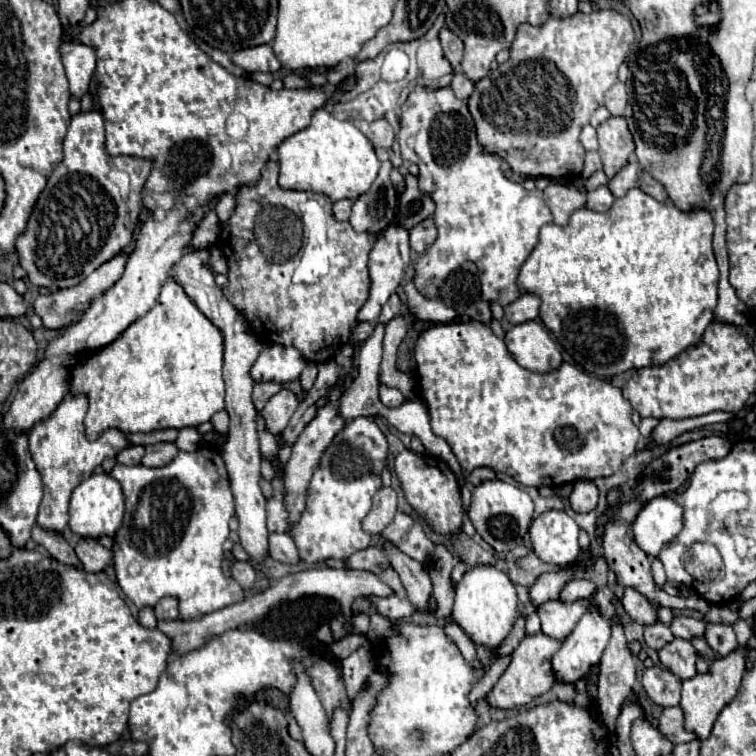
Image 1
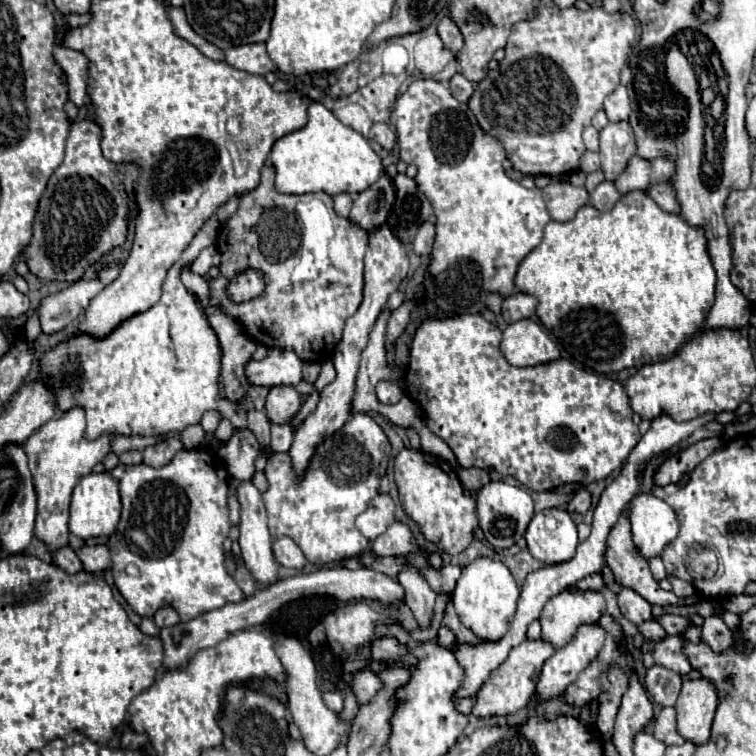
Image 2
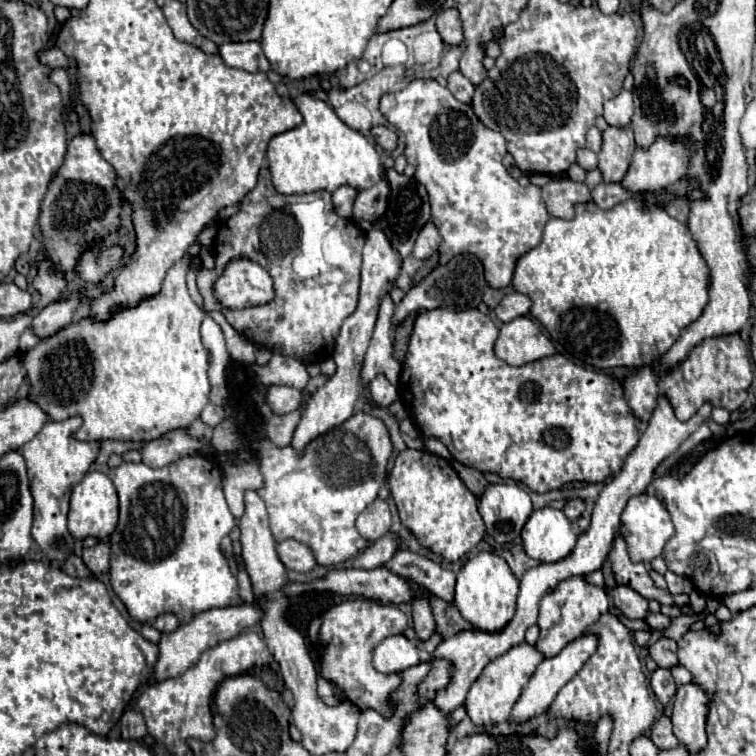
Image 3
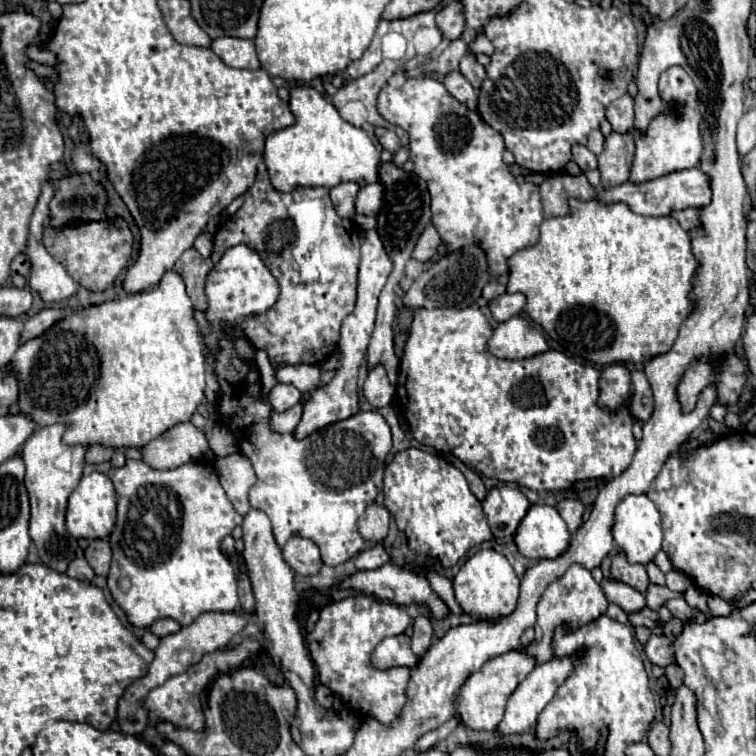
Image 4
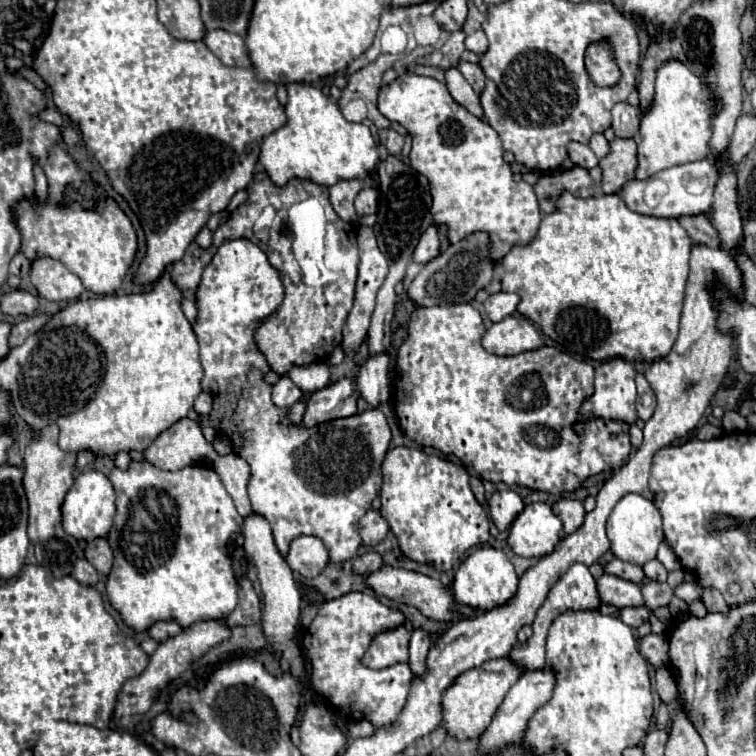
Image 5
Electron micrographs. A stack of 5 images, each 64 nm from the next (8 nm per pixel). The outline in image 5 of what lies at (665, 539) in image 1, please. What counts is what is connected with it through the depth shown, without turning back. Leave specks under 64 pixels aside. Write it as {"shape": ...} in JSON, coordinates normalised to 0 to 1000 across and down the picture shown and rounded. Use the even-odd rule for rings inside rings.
{"shape":[[[844,653],[825,656],[815,667],[812,680],[807,680],[804,712],[810,717],[812,735],[817,735],[820,741],[833,743],[833,746],[852,749],[857,741],[868,738],[870,722],[876,720],[876,712],[878,712],[878,706],[876,706],[876,685],[873,685],[870,672],[852,656],[844,656]]]}

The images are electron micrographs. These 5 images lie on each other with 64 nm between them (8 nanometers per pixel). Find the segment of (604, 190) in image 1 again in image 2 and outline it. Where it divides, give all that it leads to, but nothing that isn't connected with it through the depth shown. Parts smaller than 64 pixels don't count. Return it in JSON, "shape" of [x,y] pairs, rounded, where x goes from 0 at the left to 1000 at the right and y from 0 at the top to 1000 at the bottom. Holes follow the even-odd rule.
{"shape":[[[796,241],[783,257],[780,257],[780,272],[786,272],[788,278],[807,278],[815,267],[817,267],[820,257],[812,249],[810,241]]]}

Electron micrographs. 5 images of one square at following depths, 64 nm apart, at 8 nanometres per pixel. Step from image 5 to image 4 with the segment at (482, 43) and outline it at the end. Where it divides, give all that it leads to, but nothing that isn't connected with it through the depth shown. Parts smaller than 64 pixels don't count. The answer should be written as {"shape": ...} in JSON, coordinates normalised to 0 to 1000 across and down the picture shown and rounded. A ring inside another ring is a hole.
{"shape":[[[635,45],[635,48],[630,48],[630,53],[622,58],[622,66],[632,69],[632,71],[651,74],[651,69],[653,69],[653,61],[651,61],[651,56],[648,56],[648,53],[646,53],[640,45]]]}

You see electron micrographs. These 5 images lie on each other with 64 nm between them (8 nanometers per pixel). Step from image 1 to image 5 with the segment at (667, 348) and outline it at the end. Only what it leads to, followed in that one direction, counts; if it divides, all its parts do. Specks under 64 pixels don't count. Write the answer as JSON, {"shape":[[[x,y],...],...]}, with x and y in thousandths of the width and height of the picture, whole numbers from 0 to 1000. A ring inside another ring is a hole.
{"shape":[[[746,254],[738,278],[722,283],[709,315],[696,325],[680,325],[664,344],[664,384],[688,389],[685,413],[717,434],[751,468],[799,479],[825,474],[831,479],[862,479],[886,466],[897,444],[905,384],[913,357],[915,317],[894,288],[865,288],[831,278],[815,259],[762,262]]]}

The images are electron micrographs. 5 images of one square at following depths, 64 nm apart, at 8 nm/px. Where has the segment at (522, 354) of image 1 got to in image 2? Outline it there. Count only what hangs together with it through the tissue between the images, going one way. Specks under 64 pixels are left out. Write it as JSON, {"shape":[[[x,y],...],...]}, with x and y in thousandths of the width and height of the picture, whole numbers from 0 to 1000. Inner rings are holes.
{"shape":[[[685,423],[664,442],[661,463],[680,484],[725,481],[741,474],[735,451],[709,423]]]}

